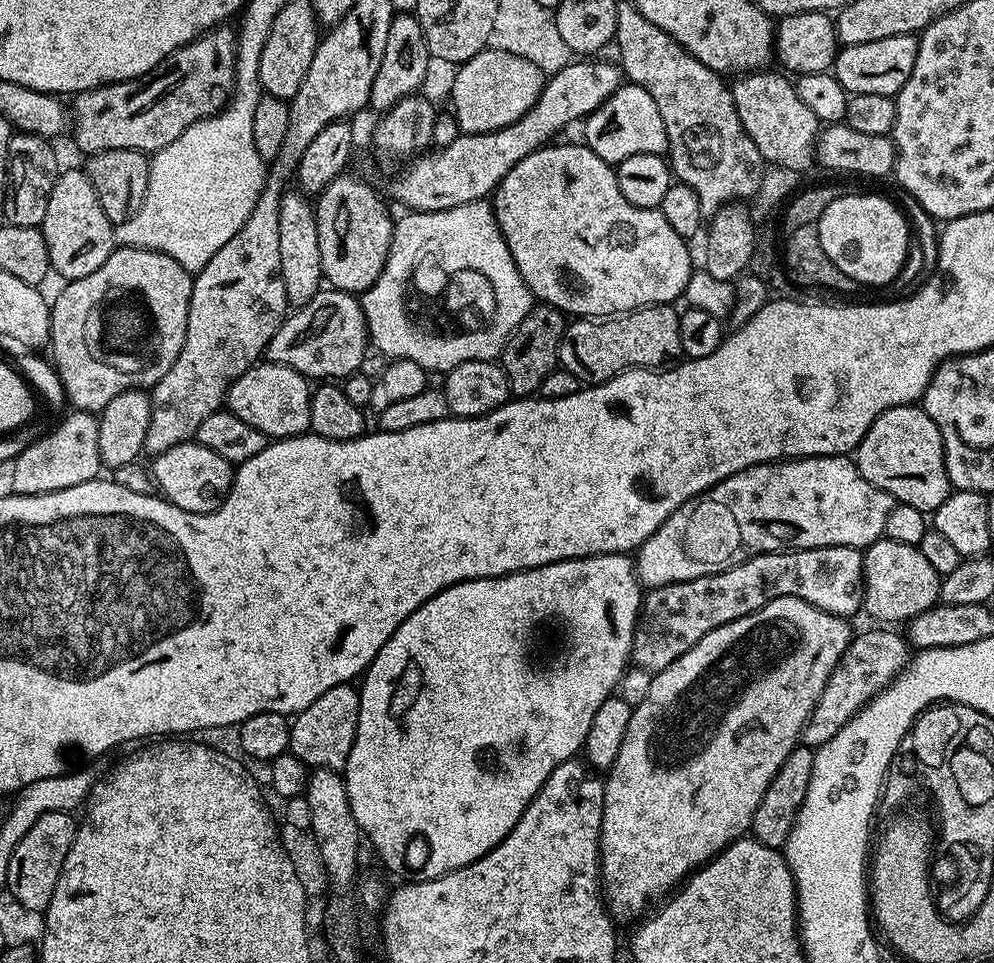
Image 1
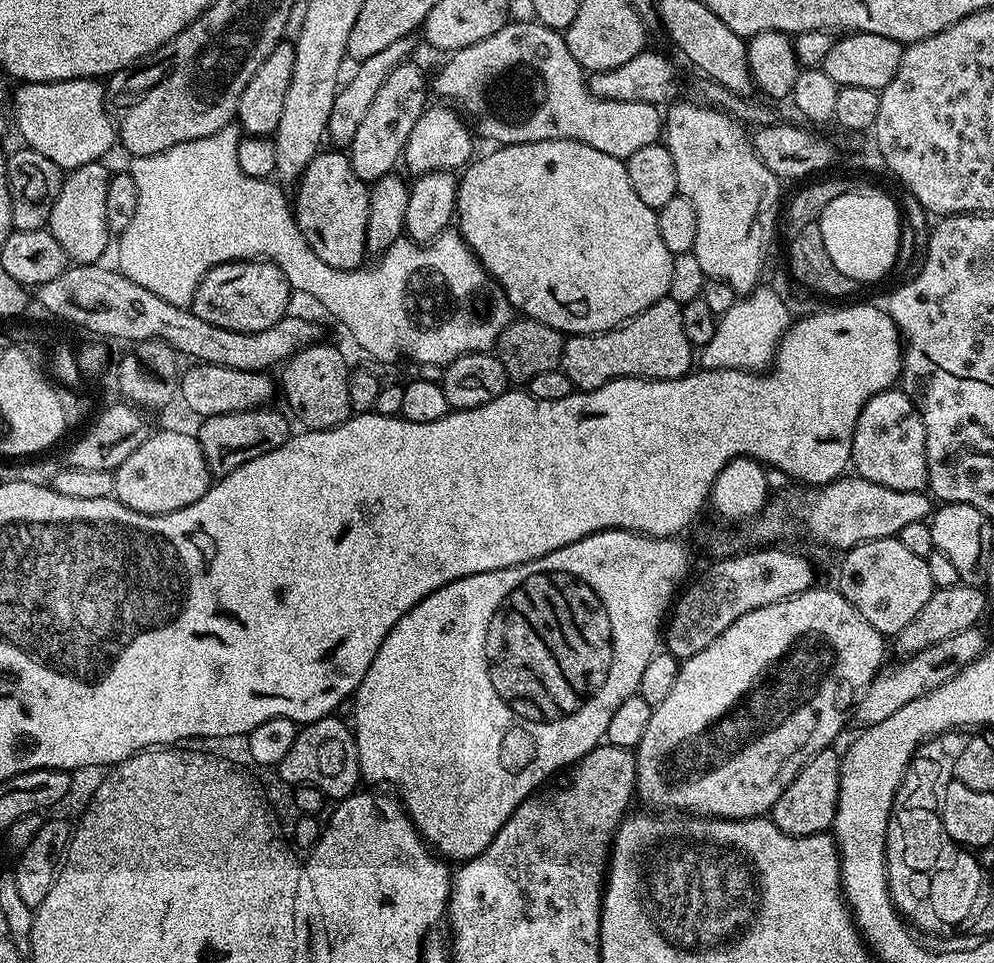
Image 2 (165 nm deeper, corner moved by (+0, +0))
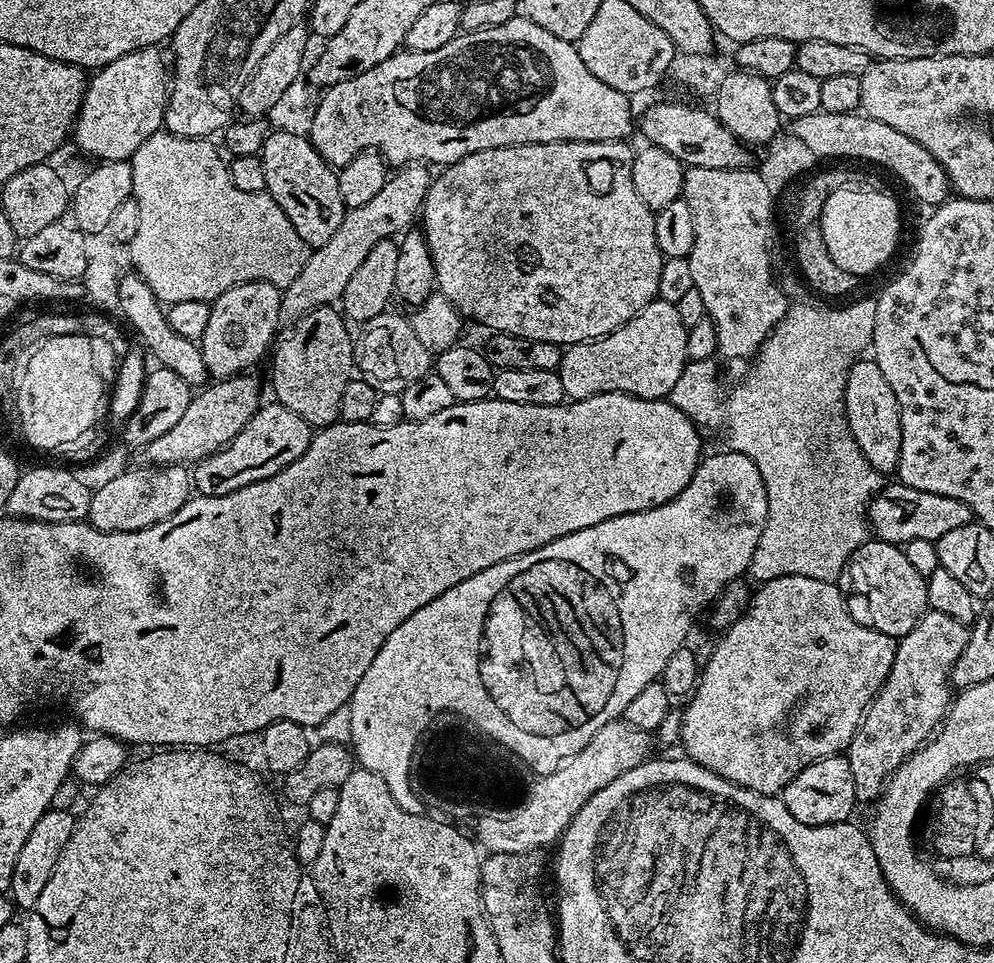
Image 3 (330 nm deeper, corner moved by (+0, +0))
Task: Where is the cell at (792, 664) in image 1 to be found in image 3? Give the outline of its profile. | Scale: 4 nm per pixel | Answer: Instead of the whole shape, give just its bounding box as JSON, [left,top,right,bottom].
[680,576,897,796]

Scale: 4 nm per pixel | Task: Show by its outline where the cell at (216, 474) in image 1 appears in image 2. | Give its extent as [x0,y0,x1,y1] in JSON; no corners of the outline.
[114,428,213,516]

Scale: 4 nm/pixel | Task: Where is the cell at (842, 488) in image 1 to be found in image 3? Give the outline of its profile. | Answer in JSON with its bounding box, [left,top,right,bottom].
[868,482,974,546]

